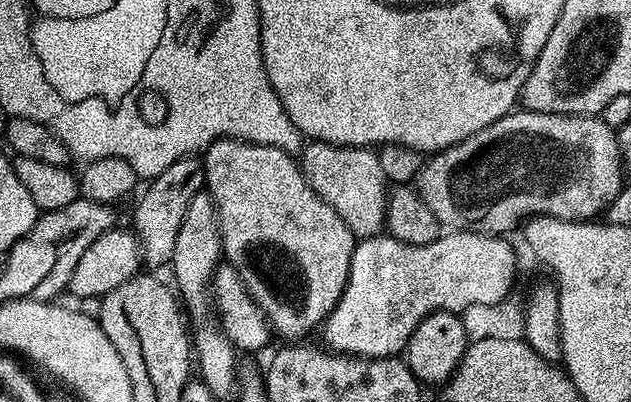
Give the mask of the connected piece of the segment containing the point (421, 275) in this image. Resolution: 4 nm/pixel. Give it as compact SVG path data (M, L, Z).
M458 230L441 234L430 245L410 245L387 233L359 240L352 254L342 297L322 324L323 346L333 353L359 355L362 359L396 357L407 348L408 338L416 326L432 311L461 313L470 305L503 304L512 295L512 282L516 279L516 255L508 241L499 235Z

